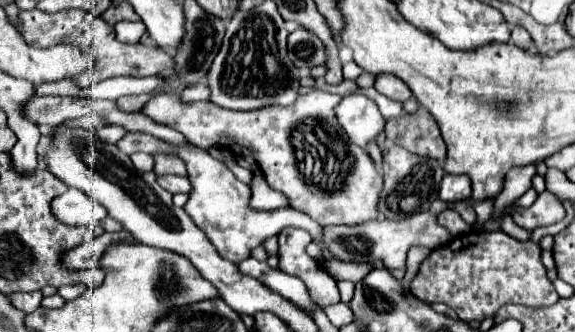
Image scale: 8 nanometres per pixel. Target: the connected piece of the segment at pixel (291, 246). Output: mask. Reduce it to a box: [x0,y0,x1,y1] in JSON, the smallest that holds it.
[279,228,339,304]

